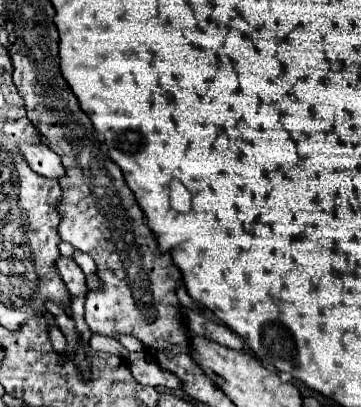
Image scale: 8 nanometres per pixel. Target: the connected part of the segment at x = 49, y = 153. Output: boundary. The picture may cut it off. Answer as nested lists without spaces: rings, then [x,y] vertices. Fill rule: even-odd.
[[[22,143],[20,151],[22,151],[26,163],[30,165],[30,169],[36,171],[38,175],[52,177],[52,179],[58,179],[64,175],[64,167],[60,163],[60,157],[52,149],[48,149],[44,143],[36,143],[36,145]]]

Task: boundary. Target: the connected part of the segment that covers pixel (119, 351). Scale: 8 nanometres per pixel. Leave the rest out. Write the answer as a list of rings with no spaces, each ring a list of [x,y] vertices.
[[[92,333],[92,339],[90,339],[90,345],[92,349],[98,349],[98,351],[110,351],[110,353],[116,353],[120,357],[128,357],[128,351],[114,339],[114,337],[108,337],[108,335],[100,335],[100,333]]]

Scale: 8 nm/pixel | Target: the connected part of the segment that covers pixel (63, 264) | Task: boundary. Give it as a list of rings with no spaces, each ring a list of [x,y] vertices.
[[[60,255],[60,259],[56,259],[56,269],[58,269],[60,279],[64,281],[64,285],[68,287],[68,291],[70,291],[74,297],[88,293],[86,275],[84,275],[82,269],[74,263],[74,259]]]

